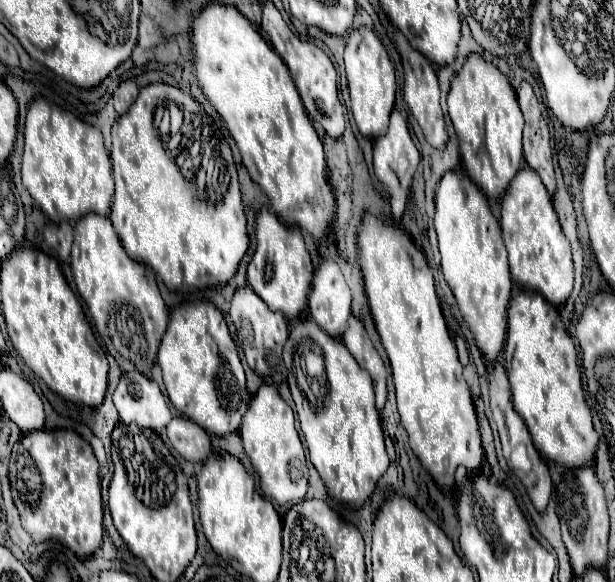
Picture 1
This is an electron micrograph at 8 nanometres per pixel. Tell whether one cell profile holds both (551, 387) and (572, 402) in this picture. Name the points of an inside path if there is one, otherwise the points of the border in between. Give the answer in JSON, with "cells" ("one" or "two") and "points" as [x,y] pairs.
{"cells":"one","points":[[563,391]]}

